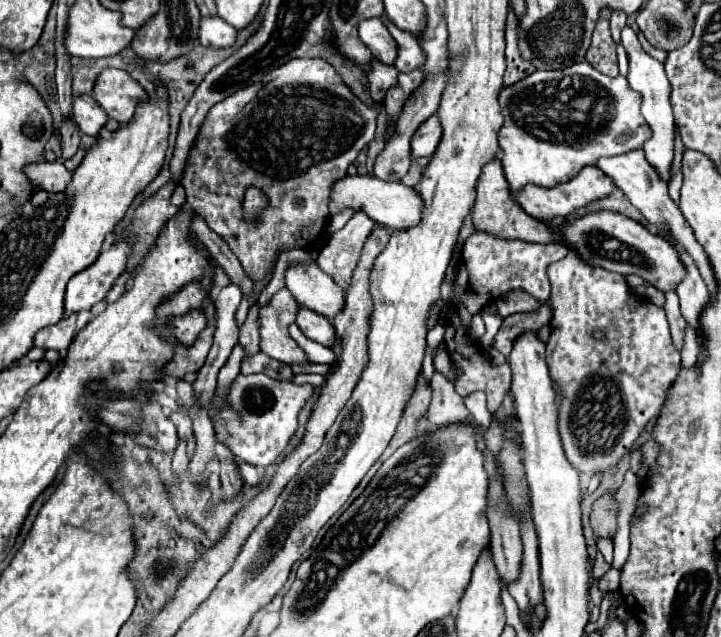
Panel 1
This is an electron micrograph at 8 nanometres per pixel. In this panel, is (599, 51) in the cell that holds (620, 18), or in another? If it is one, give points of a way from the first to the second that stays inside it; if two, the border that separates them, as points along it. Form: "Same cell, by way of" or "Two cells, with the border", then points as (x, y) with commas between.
Two cells, with the border (611, 12), (609, 29), (611, 30), (611, 37), (617, 45)

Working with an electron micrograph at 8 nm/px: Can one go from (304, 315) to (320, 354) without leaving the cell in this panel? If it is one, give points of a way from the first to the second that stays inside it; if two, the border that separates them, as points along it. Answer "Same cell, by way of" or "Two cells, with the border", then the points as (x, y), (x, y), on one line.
Two cells, with the border (295, 323), (300, 327), (306, 338), (310, 338), (310, 340), (314, 340), (314, 342), (332, 349)

